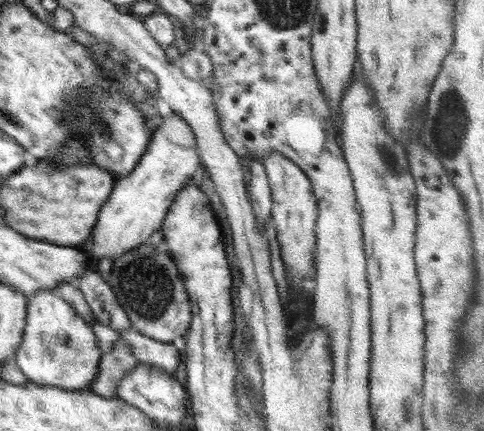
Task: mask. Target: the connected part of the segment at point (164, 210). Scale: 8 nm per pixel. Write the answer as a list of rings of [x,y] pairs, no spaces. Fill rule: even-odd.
[[[170,112],[167,117],[162,117],[159,126],[134,171],[116,180],[112,193],[100,208],[92,236],[83,246],[92,258],[114,261],[132,248],[148,242],[148,238],[164,224],[170,206],[184,183],[188,183],[198,170],[200,159],[188,122],[180,114]]]

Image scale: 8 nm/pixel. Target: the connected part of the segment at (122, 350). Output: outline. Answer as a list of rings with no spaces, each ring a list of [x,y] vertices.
[[[117,340],[112,347],[112,351],[100,357],[96,379],[90,383],[87,390],[104,398],[116,396],[118,381],[126,373],[132,371],[138,363],[140,363],[140,360],[132,354],[130,344],[124,342],[124,340]]]

